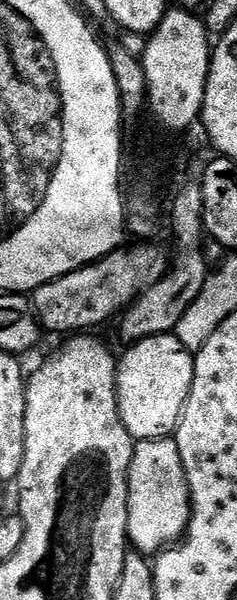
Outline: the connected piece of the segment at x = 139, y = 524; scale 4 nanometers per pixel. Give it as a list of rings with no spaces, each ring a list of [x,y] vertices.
[[[175,438],[139,440],[132,448],[132,464],[128,470],[128,538],[131,546],[142,555],[155,557],[183,540],[191,516],[192,498]]]

